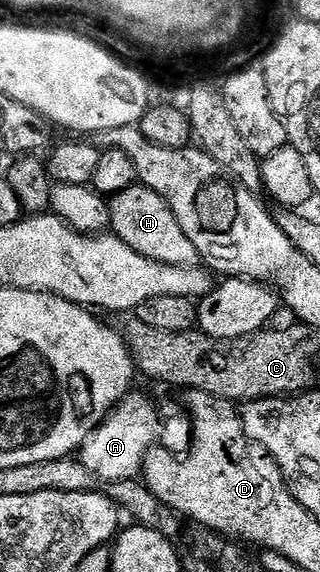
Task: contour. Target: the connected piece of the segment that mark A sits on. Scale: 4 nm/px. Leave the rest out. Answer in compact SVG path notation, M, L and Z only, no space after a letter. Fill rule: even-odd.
M131 393L90 434L90 440L80 448L80 462L86 466L89 475L103 484L135 478L141 472L147 450L159 440L161 446L175 453L190 450L192 423L185 414L182 415L170 415L162 423L161 413L144 396Z

